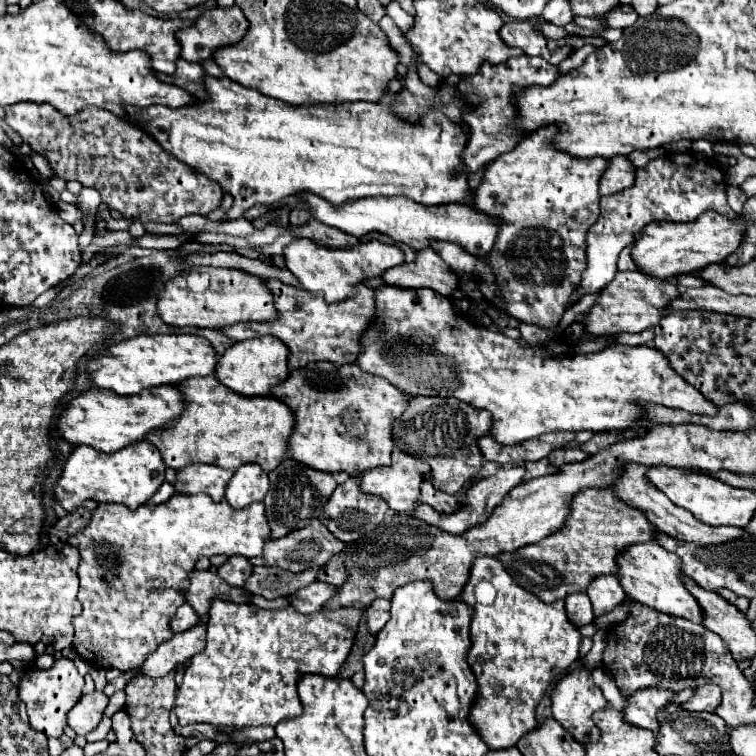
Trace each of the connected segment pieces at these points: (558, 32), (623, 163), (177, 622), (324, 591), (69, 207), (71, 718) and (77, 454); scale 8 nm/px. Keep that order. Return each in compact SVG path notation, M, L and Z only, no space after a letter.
M539 19L535 25L541 29L541 33L543 33L543 35L547 35L547 37L551 37L551 39L563 39L563 37L567 37L567 35L569 35L563 27L557 27L557 25L547 23L547 21L543 21L543 19Z
M613 157L609 159L609 167L601 177L599 183L599 193L601 195L611 195L625 191L635 185L635 165L627 157Z
M185 603L185 605L181 605L181 609L177 609L177 613L171 621L171 629L175 633L179 633L179 631L185 631L197 623L199 623L199 615L195 613L195 609L189 603Z
M315 581L315 583L299 589L297 593L289 595L289 599L291 599L291 605L297 611L301 611L305 615L311 615L311 613L321 611L325 607L325 603L331 597L337 595L337 591L339 591L339 587L335 587L335 585L329 585L329 583L323 583L323 581Z
M63 201L57 202L58 214L63 221L73 225L78 220L78 208L76 205L65 203Z
M95 691L91 695L83 695L77 705L67 713L67 723L69 727L77 733L77 735L87 735L91 733L101 717L103 717L103 711L107 707L107 695L103 691Z
M147 439L137 441L137 445L129 445L117 453L101 453L91 445L75 447L71 457L63 467L63 475L55 485L55 495L59 503L69 511L75 513L87 499L115 501L135 509L141 503L147 503L149 497L159 489L165 481L165 461L157 447L153 447Z

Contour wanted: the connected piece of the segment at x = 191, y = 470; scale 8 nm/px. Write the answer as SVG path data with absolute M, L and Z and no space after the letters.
M195 463L195 465L187 465L187 469L177 471L175 491L183 495L205 493L213 501L221 501L225 497L225 487L231 477L233 477L231 469L223 469L207 463Z

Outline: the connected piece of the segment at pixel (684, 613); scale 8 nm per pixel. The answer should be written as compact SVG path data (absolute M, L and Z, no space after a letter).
M651 541L649 545L633 545L633 549L625 549L619 565L621 573L617 573L617 579L621 581L621 587L625 589L629 599L635 599L641 605L649 605L673 617L681 617L693 623L703 623L703 609L681 579L683 577L681 559L675 553L669 553L659 543Z

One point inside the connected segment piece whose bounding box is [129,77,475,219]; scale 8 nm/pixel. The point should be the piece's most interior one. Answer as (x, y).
(260, 150)

